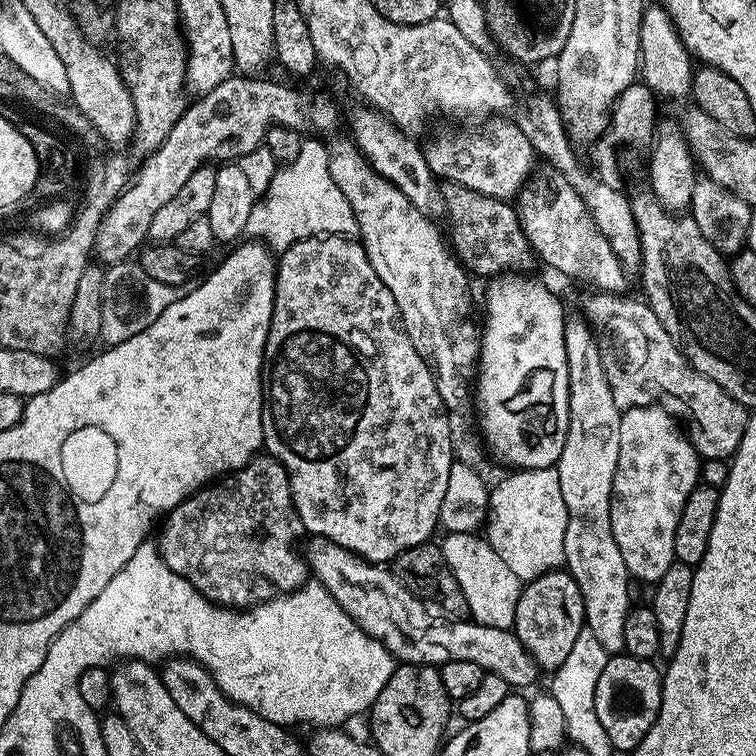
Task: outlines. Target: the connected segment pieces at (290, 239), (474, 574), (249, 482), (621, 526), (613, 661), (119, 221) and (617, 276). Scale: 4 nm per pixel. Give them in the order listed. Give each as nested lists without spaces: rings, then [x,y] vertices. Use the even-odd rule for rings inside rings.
[[[308,138],[303,141],[296,160],[277,167],[269,188],[253,203],[246,229],[247,235],[259,238],[279,254],[286,251],[294,242],[302,242],[311,236],[345,235],[349,238],[358,234],[358,222],[352,213],[350,202],[346,202],[346,194],[338,188],[338,182],[330,176],[330,162],[328,161],[328,144],[320,138]]]
[[[450,532],[443,538],[444,562],[448,565],[451,575],[456,578],[456,587],[462,590],[466,598],[471,619],[478,624],[511,629],[516,623],[516,607],[522,587],[522,581],[514,574],[514,570],[510,570],[510,566],[506,566],[502,558],[498,558],[498,554],[488,545],[483,535],[474,532]]]
[[[257,454],[249,460],[248,465],[244,468],[239,468],[237,472],[225,475],[223,478],[209,483],[207,486],[201,488],[199,492],[193,492],[177,508],[167,513],[163,524],[164,529],[160,532],[158,547],[160,549],[160,556],[166,562],[166,566],[170,566],[170,570],[174,570],[174,574],[186,578],[207,600],[211,600],[217,606],[233,610],[248,610],[257,604],[274,600],[277,596],[286,596],[289,592],[294,592],[296,589],[304,587],[306,581],[309,579],[310,569],[305,557],[301,553],[300,556],[296,553],[296,535],[301,535],[302,525],[300,523],[300,515],[297,514],[296,507],[292,501],[292,483],[288,477],[288,471],[273,456]]]
[[[643,402],[623,409],[610,522],[614,540],[622,550],[622,560],[626,562],[626,570],[633,581],[645,580],[648,586],[655,585],[676,560],[674,530],[678,530],[678,518],[682,518],[682,506],[686,506],[686,498],[690,498],[690,494],[698,487],[701,463],[702,457],[688,439],[681,421],[679,424],[666,409]]]
[[[627,654],[609,655],[594,690],[594,708],[613,749],[631,754],[646,738],[650,726],[654,726],[664,689],[661,669],[656,666],[653,661]]]
[[[233,74],[215,86],[214,90],[203,93],[196,101],[189,103],[185,107],[182,118],[174,122],[170,134],[166,134],[166,142],[158,150],[154,150],[149,156],[143,157],[144,164],[135,169],[134,175],[127,188],[121,192],[120,197],[112,203],[108,213],[105,214],[100,229],[96,235],[96,247],[94,249],[95,259],[101,265],[111,266],[113,264],[123,264],[129,259],[128,256],[139,253],[142,245],[148,240],[150,230],[150,218],[182,190],[182,185],[190,179],[190,174],[198,170],[202,165],[208,166],[213,162],[238,162],[250,150],[263,145],[266,134],[272,127],[280,125],[283,128],[292,129],[301,134],[324,134],[320,132],[332,132],[336,128],[336,123],[341,123],[342,112],[336,109],[336,104],[328,96],[316,92],[311,96],[308,92],[299,92],[296,88],[287,88],[284,84],[279,84],[276,80],[264,80],[255,75]]]
[[[551,166],[542,168],[533,171],[514,200],[516,214],[533,253],[539,259],[541,256],[554,271],[576,280],[586,280],[601,293],[623,293],[630,280],[629,273],[624,271],[622,262],[618,262],[618,254],[614,254],[610,242],[602,238],[598,226],[592,221],[592,213],[585,208],[582,198],[563,174]]]

